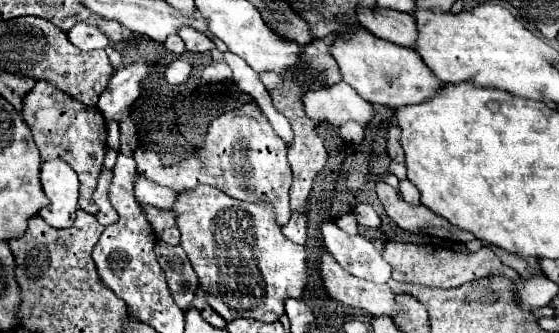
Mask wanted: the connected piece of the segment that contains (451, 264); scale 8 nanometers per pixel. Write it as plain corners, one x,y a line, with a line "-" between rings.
387,242
383,250
383,258
393,266
393,280
407,284
423,284
433,288
457,288
467,282
479,280
483,276
503,276
513,284
521,282
521,276
507,268
491,248
483,246
477,252
455,252
449,248
437,248
427,244
409,244
409,242

